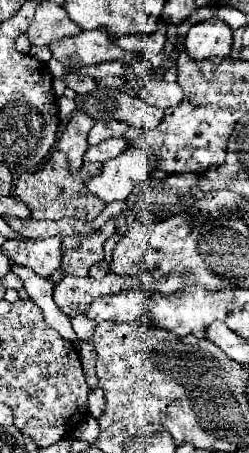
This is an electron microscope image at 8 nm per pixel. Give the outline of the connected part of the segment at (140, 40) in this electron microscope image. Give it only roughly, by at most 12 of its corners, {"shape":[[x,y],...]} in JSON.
{"shape":[[167,28],[129,34],[113,42],[135,54],[159,54]]}

